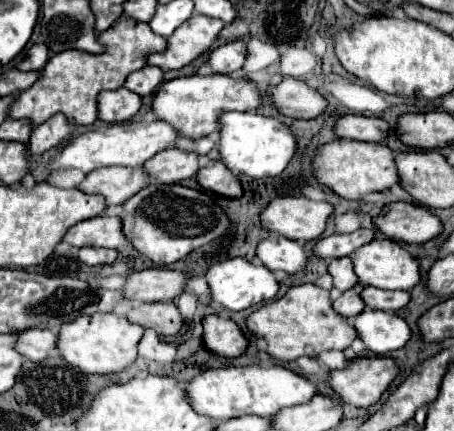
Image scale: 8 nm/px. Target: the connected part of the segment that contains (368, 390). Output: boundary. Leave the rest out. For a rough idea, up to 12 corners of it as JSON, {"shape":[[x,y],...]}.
{"shape":[[387,356],[329,372],[347,406],[369,408],[399,374]]}

